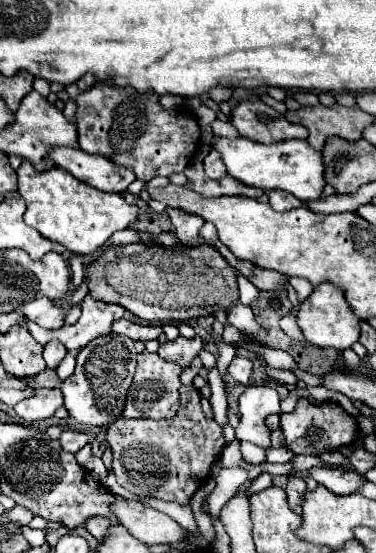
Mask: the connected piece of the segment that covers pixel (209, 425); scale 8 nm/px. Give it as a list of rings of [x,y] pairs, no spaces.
[[[180,386],[180,410],[170,420],[126,420],[108,424],[106,438],[114,452],[112,472],[120,486],[134,494],[150,494],[186,506],[194,492],[206,482],[212,466],[220,460],[226,444],[222,428],[200,408],[198,388]]]

